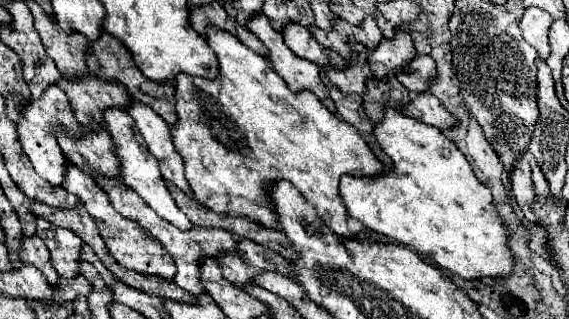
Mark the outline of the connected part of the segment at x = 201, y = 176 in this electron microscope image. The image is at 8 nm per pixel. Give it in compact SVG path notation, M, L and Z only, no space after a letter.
M208 28L206 40L218 56L220 76L216 80L202 80L196 76L178 74L174 82L178 124L170 126L172 142L176 150L182 152L186 178L194 190L194 198L216 214L246 216L252 222L268 228L268 216L262 214L262 206L274 206L268 194L270 184L288 180L312 206L316 206L330 230L344 238L358 238L358 234L352 232L346 224L348 212L338 192L340 176L378 176L384 172L384 166L372 154L360 134L356 134L356 128L330 114L314 94L308 94L308 90L304 94L288 92L284 80L270 68L270 62L246 48L234 34L218 28Z

